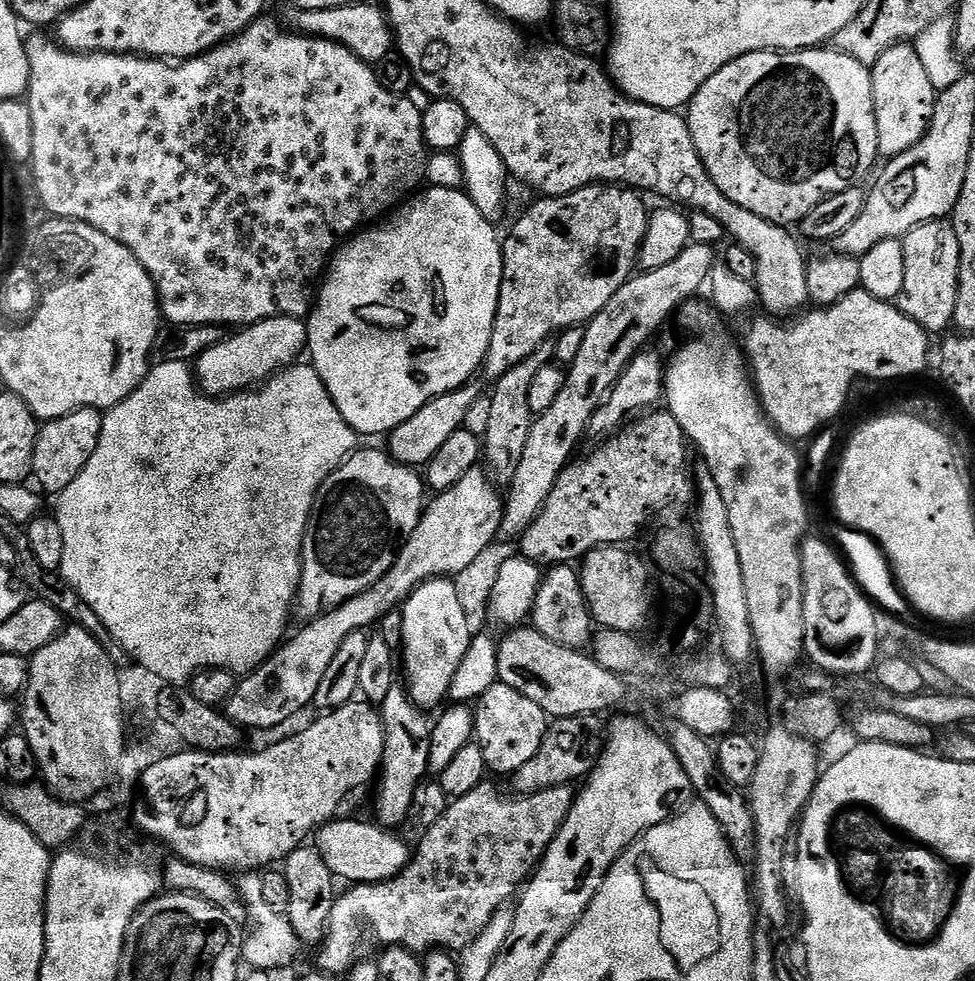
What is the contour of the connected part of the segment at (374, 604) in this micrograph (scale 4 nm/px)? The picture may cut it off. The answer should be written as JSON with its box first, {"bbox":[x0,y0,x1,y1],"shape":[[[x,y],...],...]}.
{"bbox":[228,467,504,730],"shape":[[[479,467],[471,468],[461,480],[450,486],[450,490],[435,493],[427,501],[414,534],[407,536],[399,545],[396,560],[386,575],[365,592],[307,621],[303,625],[305,628],[293,640],[285,639],[268,659],[263,660],[253,672],[247,673],[228,699],[228,719],[244,730],[280,728],[303,708],[311,709],[318,694],[318,685],[334,654],[338,654],[338,646],[342,646],[350,634],[371,629],[371,624],[372,627],[379,625],[380,619],[387,612],[397,611],[419,584],[437,578],[455,578],[465,571],[474,558],[499,537],[504,502],[501,489],[492,483],[487,471]]]}

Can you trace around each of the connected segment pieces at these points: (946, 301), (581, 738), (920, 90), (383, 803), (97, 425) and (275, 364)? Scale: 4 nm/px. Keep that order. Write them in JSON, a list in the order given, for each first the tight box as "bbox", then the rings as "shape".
[{"bbox":[898,219,958,333],"shape":[[[943,219],[914,226],[914,230],[907,232],[902,239],[906,254],[906,278],[902,281],[898,307],[911,320],[918,322],[925,332],[947,333],[953,327],[954,310],[958,302],[958,234],[954,234],[952,223]]]},{"bbox":[510,715,606,793],"shape":[[[599,715],[562,716],[553,719],[542,738],[542,746],[538,746],[538,754],[526,762],[517,772],[511,773],[510,780],[517,793],[537,792],[546,788],[568,786],[571,780],[583,781],[592,771],[600,750],[604,747],[606,724]]]},{"bbox":[871,42,937,158],"shape":[[[901,42],[895,44],[882,58],[878,58],[876,64],[871,65],[872,89],[874,90],[874,110],[876,111],[876,121],[878,122],[878,146],[880,156],[891,158],[910,150],[926,134],[928,122],[934,114],[936,105],[937,90],[930,82],[930,77],[926,74],[926,69],[918,58],[915,47],[911,43]]]},{"bbox":[374,682,432,829],"shape":[[[396,682],[390,687],[386,698],[378,706],[384,731],[384,749],[380,758],[380,769],[374,780],[376,788],[376,816],[383,827],[399,829],[399,824],[413,811],[416,791],[424,783],[430,758],[432,724],[425,709],[419,708],[410,697],[403,683]]]},{"bbox":[32,408,104,494],"shape":[[[80,408],[77,412],[66,414],[62,418],[54,418],[41,423],[40,433],[34,446],[34,462],[32,463],[33,481],[37,480],[46,491],[59,494],[82,474],[86,462],[90,462],[90,454],[98,450],[98,438],[102,434],[104,421],[101,409]]]},{"bbox":[194,316,308,394],"shape":[[[295,316],[259,320],[257,324],[241,327],[237,332],[240,332],[237,336],[229,335],[219,340],[195,361],[194,379],[201,392],[211,393],[212,384],[216,388],[224,388],[220,390],[228,394],[259,386],[277,370],[297,363],[308,347],[308,325]]]}]

